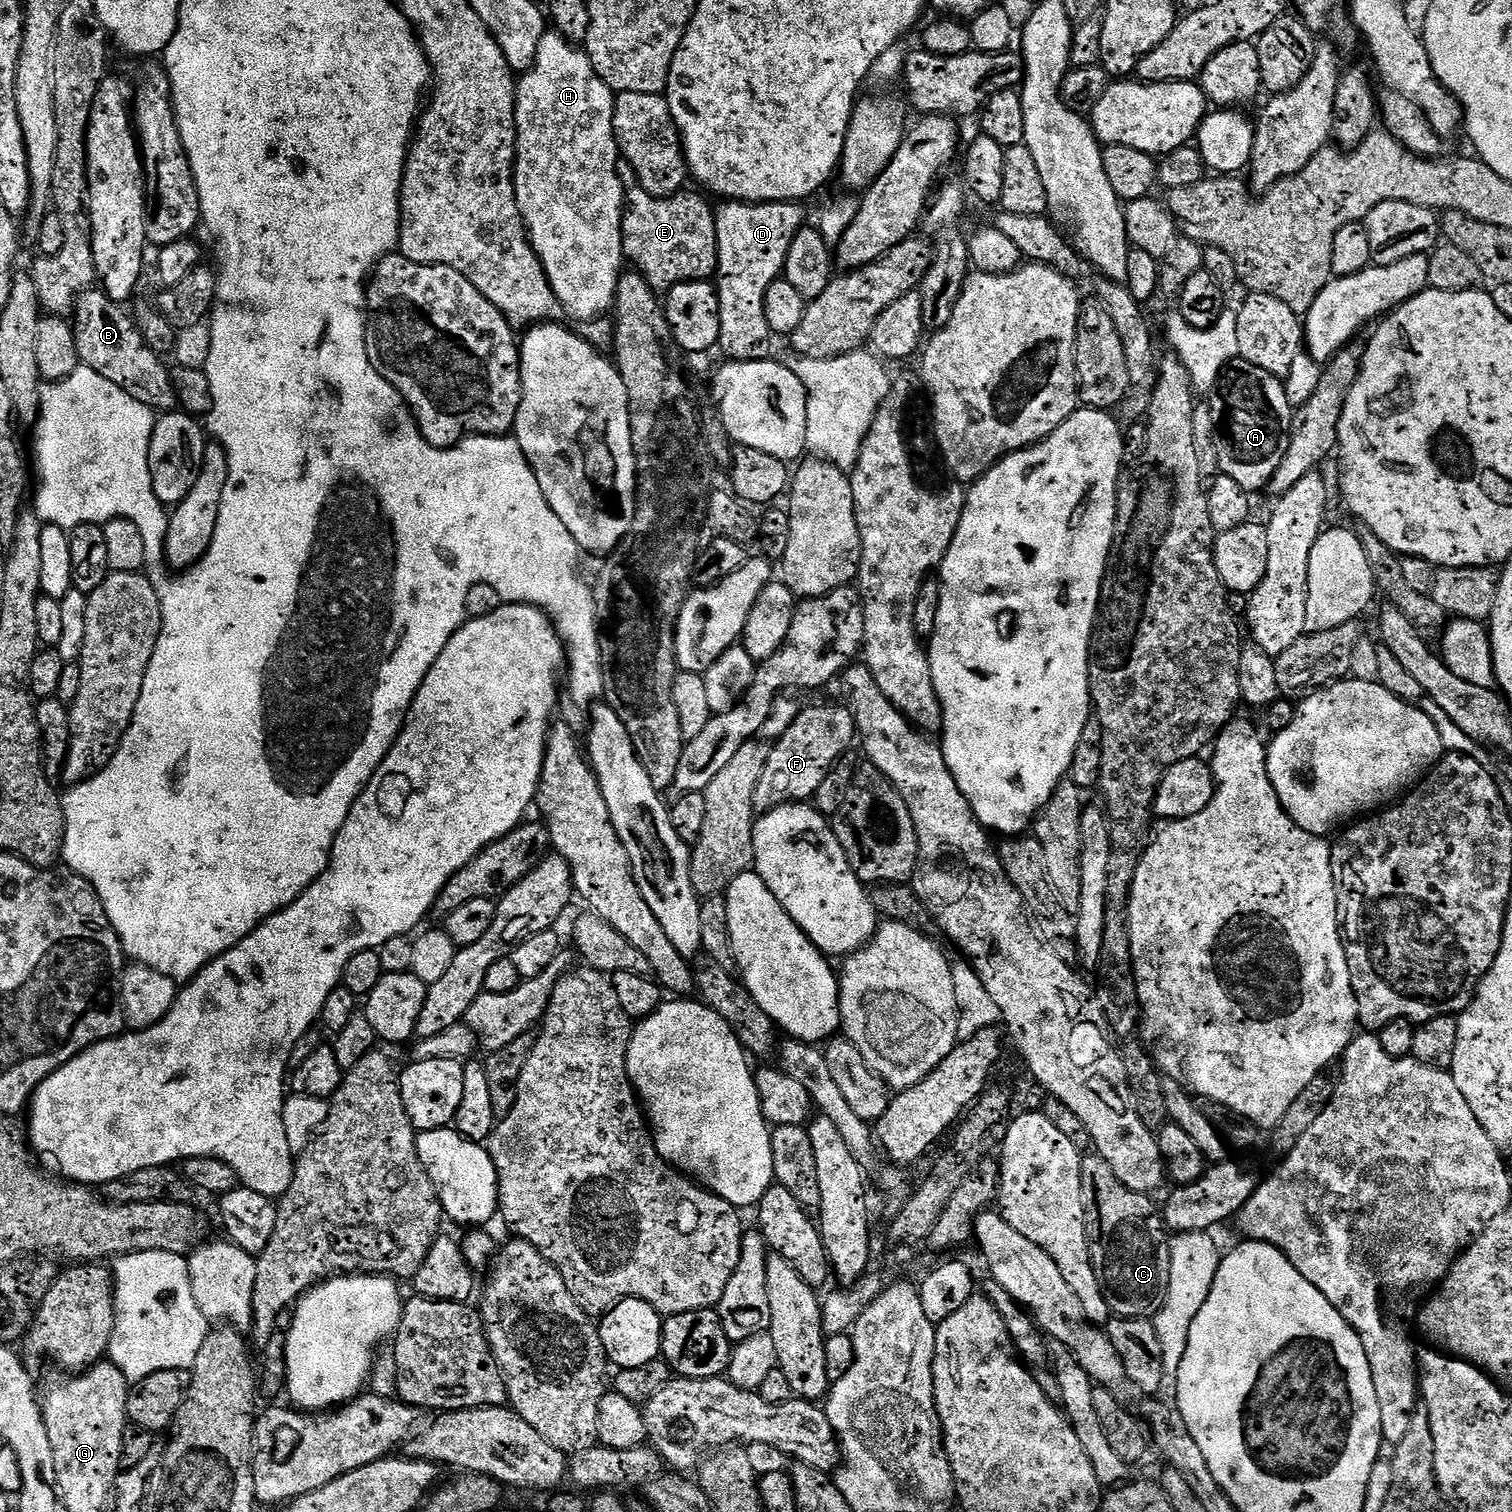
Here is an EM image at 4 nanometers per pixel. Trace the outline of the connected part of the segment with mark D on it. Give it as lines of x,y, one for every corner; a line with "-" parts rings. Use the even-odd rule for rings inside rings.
725,201
721,203
721,207
718,206
715,211
716,215
716,228
717,228
717,244
718,244
718,269
716,273
716,285
717,292
719,294
719,312
720,312
720,328
719,328
719,349
727,355
727,359
738,361
758,361
766,360
771,357
770,352
770,338
772,339
772,331
769,324
766,322
765,316
765,300
764,296
766,290
769,289
772,282
779,279
785,271
788,252
790,252
790,246
798,231
807,223
806,212
803,209
804,206
801,203
793,201
780,201
778,203
766,203
766,204
752,204
748,201

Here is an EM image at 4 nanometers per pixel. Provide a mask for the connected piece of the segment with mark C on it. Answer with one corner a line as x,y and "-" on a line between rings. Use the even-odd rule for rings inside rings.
1088,1154
1083,1157
1081,1162
1081,1184
1082,1198
1084,1199
1085,1212
1085,1230
1088,1233
1089,1254
1092,1255
1093,1268
1097,1272
1098,1282
1101,1284
1102,1294
1105,1296
1106,1302
1109,1304
1109,1310
1112,1314
1125,1320
1152,1320
1162,1310
1163,1300
1166,1298
1167,1287
1170,1286
1170,1266
1171,1266
1171,1246
1170,1232
1165,1227
1164,1217
1161,1209
1156,1208
1156,1204
1152,1201
1151,1195
1135,1192
1126,1186
1122,1186
1122,1182
1118,1182
1118,1178
1114,1174
1114,1170
1110,1170
1110,1162
1106,1162
1106,1158
1095,1154

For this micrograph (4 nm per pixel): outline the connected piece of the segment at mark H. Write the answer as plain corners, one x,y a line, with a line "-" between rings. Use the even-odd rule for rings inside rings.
555,30
544,33
538,46
536,60
532,68
519,77
516,85
516,162
514,165
514,179
516,182
516,201
520,207
520,217
524,219
524,226
528,230
528,239
532,241
532,249
540,258
540,265
548,276
550,286
560,302
565,313
577,316
583,322
591,322
613,311
616,302
616,287
622,275
620,263
625,263
623,252
623,218
624,218
624,186
618,174
618,162
621,158
620,143
616,140
614,130
614,106
616,96
612,89
598,78
594,66
590,62
587,51
577,46

